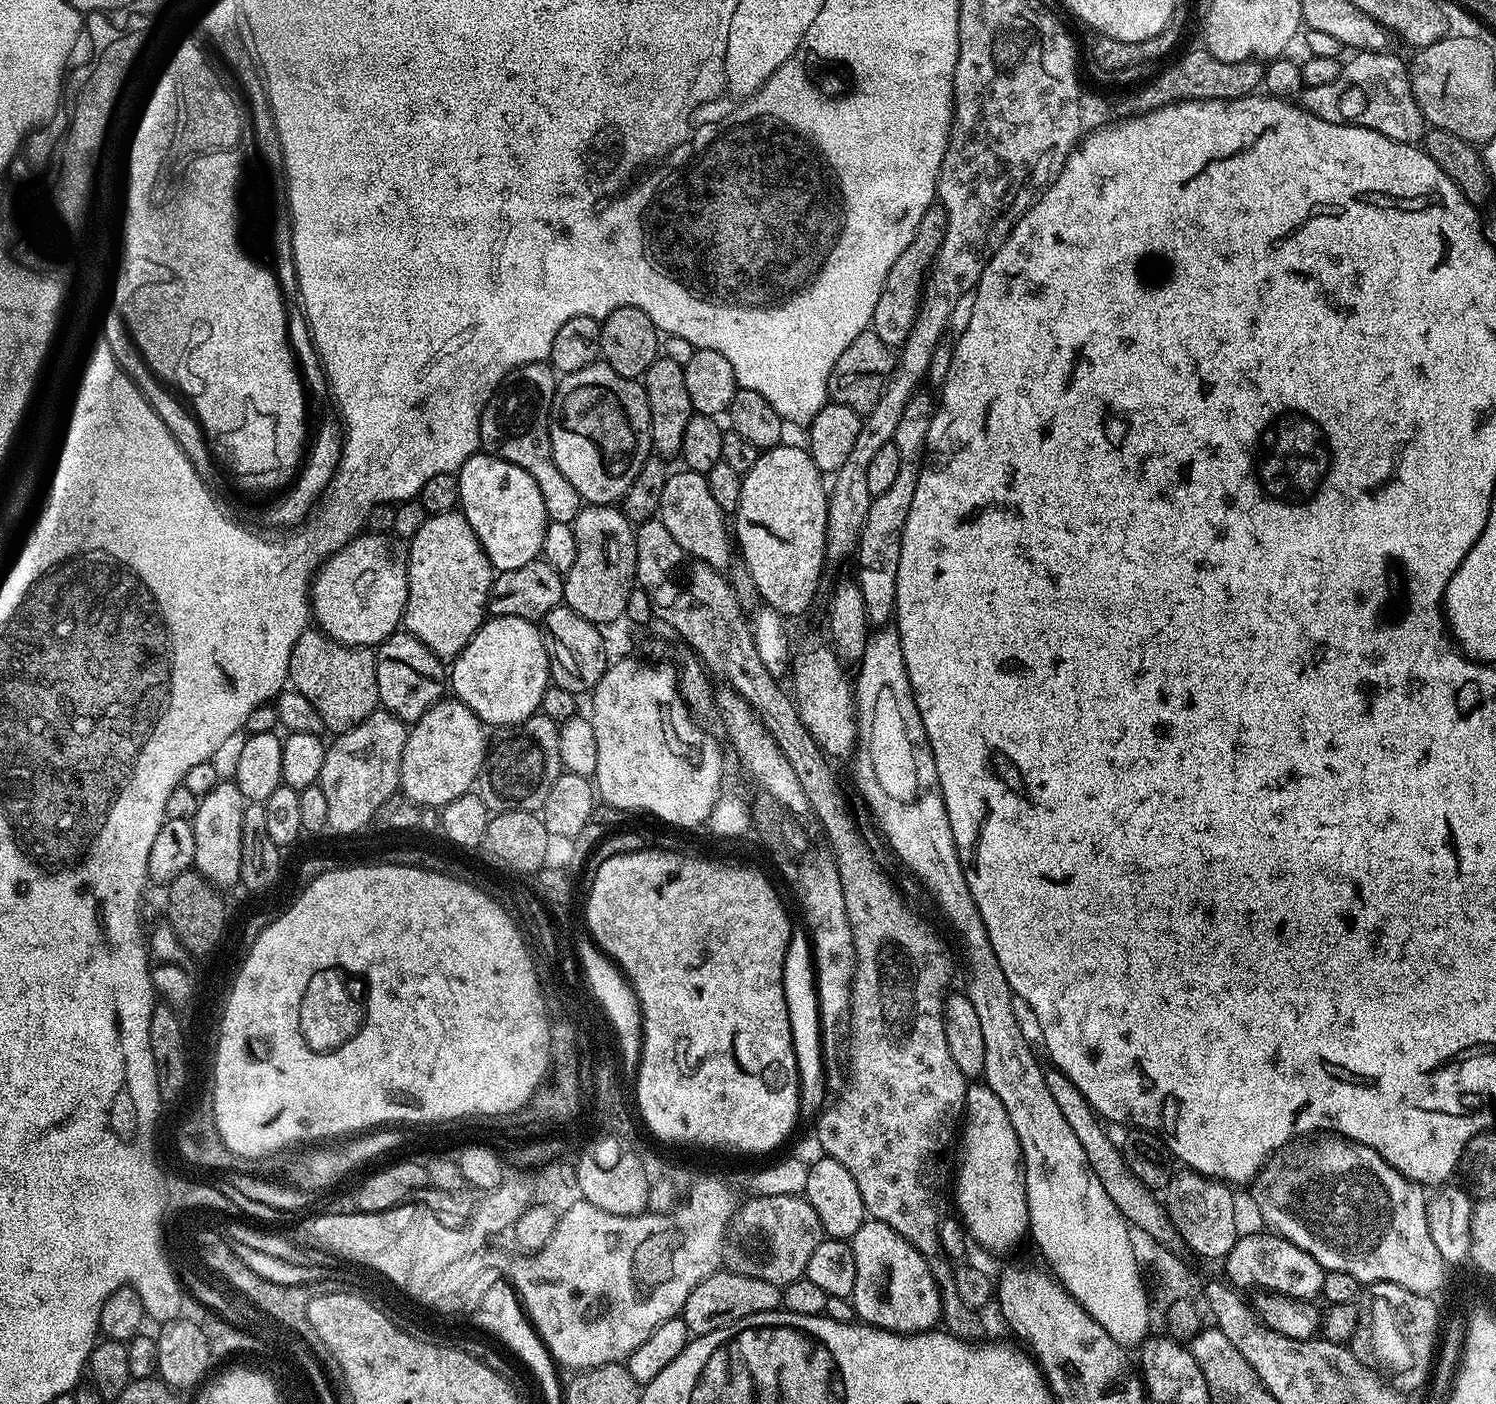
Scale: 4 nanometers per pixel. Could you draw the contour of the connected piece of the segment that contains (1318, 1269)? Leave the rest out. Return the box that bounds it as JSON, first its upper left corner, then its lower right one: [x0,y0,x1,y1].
[1223,1230,1325,1301]

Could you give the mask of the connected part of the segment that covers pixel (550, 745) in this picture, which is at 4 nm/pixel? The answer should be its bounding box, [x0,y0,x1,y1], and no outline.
[478,714,564,813]

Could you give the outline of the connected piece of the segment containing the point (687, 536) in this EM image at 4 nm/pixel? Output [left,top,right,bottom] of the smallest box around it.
[658,470,734,570]

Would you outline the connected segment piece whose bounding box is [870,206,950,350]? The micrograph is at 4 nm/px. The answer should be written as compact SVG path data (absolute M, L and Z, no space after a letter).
M939 206L928 208L926 214L922 214L922 222L918 222L918 230L914 234L910 246L906 246L906 250L902 250L898 262L894 262L894 266L886 278L884 289L878 298L878 306L874 306L874 314L872 315L870 328L871 331L878 334L878 338L882 338L882 342L886 342L886 346L890 349L903 349L904 343L910 338L912 328L916 324L916 316L920 313L920 302L924 295L924 284L928 278L928 272L931 271L932 264L936 261L938 250L946 238L946 226L949 222L950 213L948 213L945 208Z

